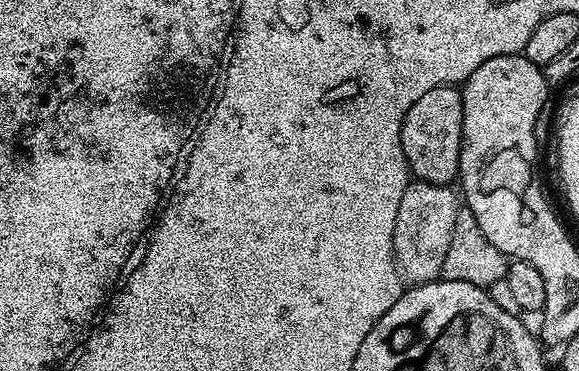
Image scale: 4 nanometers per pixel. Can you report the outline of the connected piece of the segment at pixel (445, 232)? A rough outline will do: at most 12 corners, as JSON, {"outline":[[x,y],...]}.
{"outline":[[412,181],[392,244],[405,284],[441,278],[462,206],[448,185]]}

